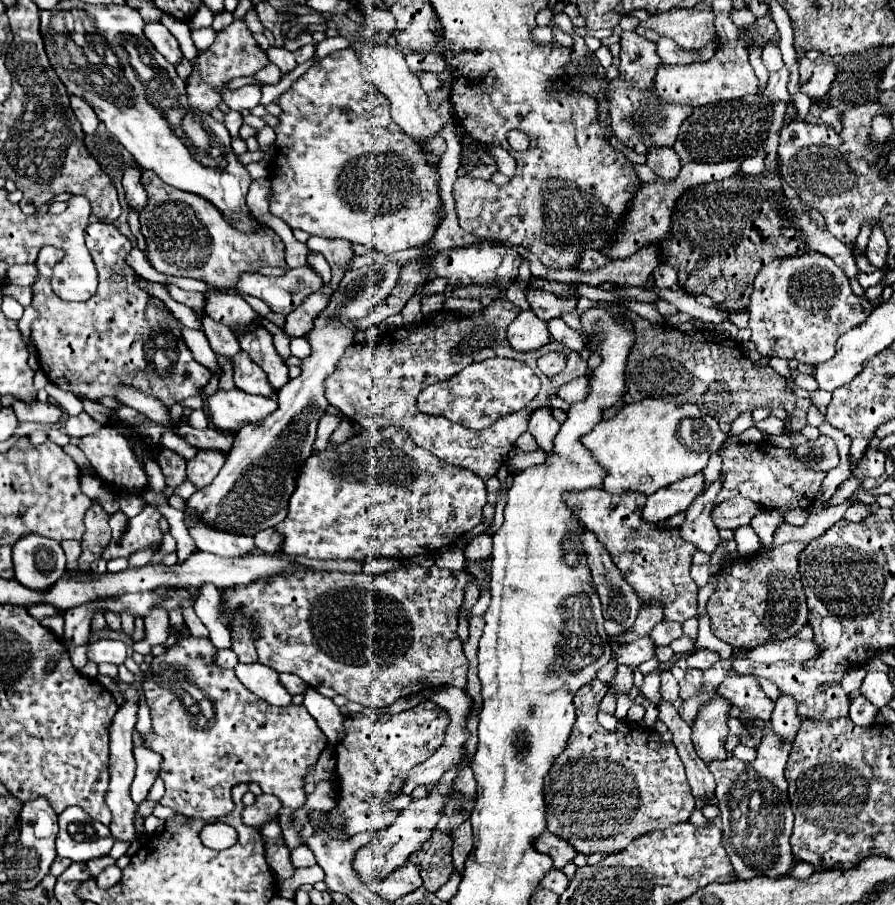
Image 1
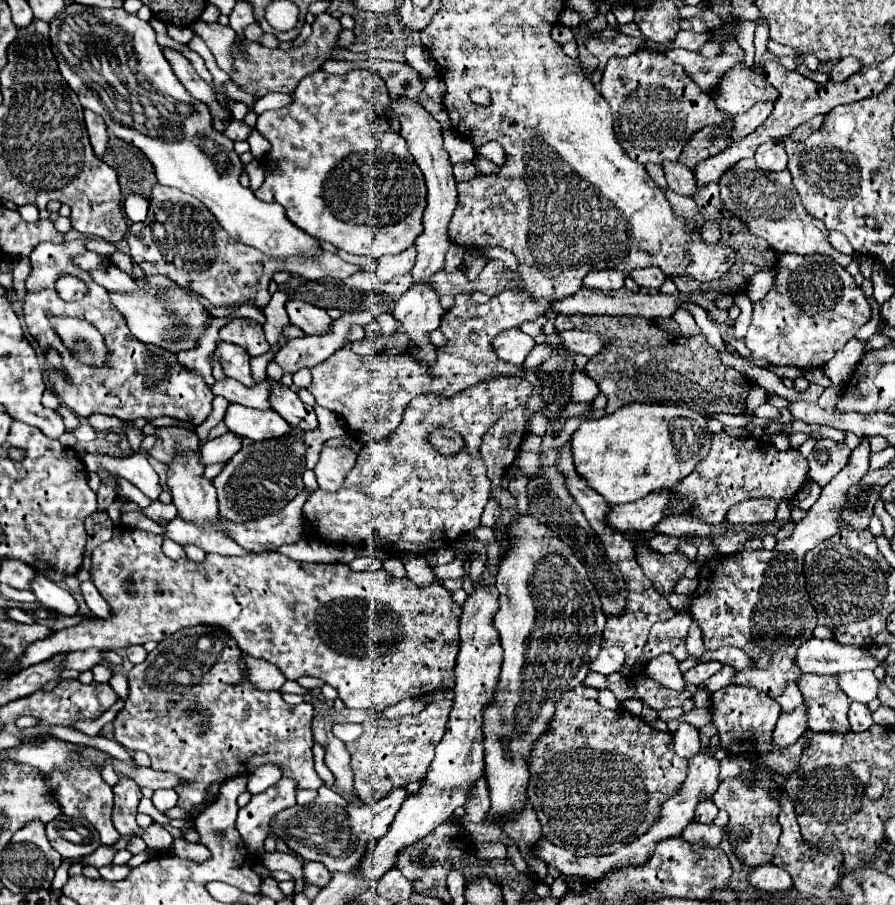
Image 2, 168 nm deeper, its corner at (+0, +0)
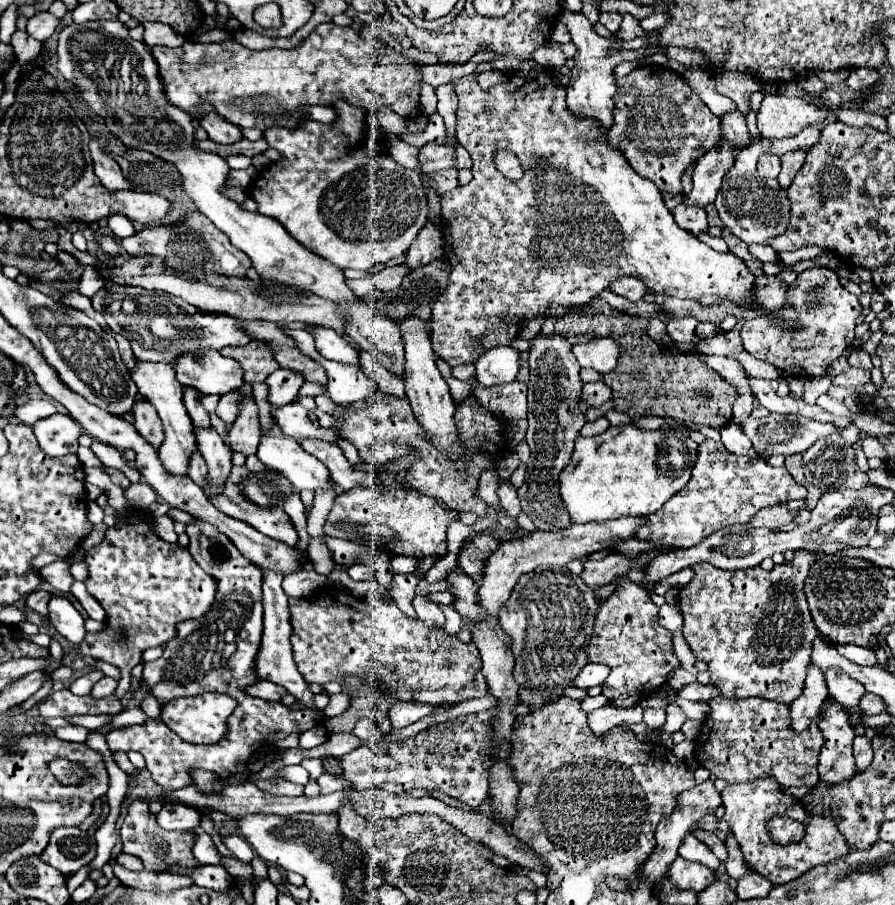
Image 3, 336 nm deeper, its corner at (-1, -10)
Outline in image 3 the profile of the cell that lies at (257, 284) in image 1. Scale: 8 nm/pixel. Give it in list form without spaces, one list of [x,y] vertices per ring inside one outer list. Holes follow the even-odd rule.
[[[306,324],[306,328],[314,336],[316,350],[320,352],[320,356],[328,360],[338,360],[338,362],[360,364],[360,354],[352,346],[348,346],[348,342],[338,332],[318,324]]]

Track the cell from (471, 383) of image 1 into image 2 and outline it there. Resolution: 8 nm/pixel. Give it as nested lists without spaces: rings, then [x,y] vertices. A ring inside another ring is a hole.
[[[493,378],[489,382],[481,382],[477,386],[471,386],[463,390],[461,394],[455,394],[453,398],[441,398],[435,394],[423,394],[411,400],[411,404],[405,408],[403,422],[397,430],[393,430],[387,438],[375,444],[367,444],[363,452],[357,458],[357,468],[347,474],[343,486],[327,494],[323,490],[315,490],[309,500],[303,506],[303,514],[311,526],[313,536],[319,536],[319,540],[329,544],[377,544],[379,550],[383,550],[389,556],[395,556],[397,552],[421,552],[427,548],[443,546],[455,542],[459,536],[473,532],[479,526],[479,518],[483,514],[483,508],[489,500],[489,478],[485,476],[485,462],[481,462],[481,436],[491,428],[505,412],[515,410],[517,406],[525,404],[525,400],[531,396],[531,384],[523,378]],[[435,428],[453,429],[465,440],[465,448],[455,456],[443,456],[433,450],[429,444],[429,434],[433,434]],[[431,474],[431,478],[429,478]],[[433,474],[443,474],[443,480],[435,478]],[[445,536],[449,540],[445,540]]]

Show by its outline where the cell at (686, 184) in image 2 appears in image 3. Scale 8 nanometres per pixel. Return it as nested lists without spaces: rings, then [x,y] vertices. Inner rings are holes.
[[[682,200],[676,208],[674,208],[674,218],[676,222],[690,230],[690,232],[706,232],[708,230],[708,222],[706,222],[706,210],[698,204],[686,204],[686,200]]]

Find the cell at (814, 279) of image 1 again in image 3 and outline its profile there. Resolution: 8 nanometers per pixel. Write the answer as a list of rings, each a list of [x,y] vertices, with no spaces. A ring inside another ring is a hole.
[[[814,266],[798,274],[788,286],[786,304],[770,314],[760,314],[748,320],[740,336],[744,348],[758,360],[764,360],[778,370],[786,370],[790,376],[812,378],[826,374],[828,366],[844,354],[854,340],[856,318],[862,314],[862,304],[856,294],[850,294],[838,280],[838,276],[824,268]],[[780,324],[794,324],[792,330],[782,330]]]

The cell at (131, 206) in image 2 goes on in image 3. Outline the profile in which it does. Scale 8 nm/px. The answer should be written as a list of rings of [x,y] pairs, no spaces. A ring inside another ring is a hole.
[[[122,214],[110,216],[108,226],[110,226],[110,230],[112,230],[112,234],[114,234],[116,238],[126,238],[126,236],[132,236],[132,234],[136,232],[136,230],[134,230],[134,224],[132,224],[126,216],[122,216]]]

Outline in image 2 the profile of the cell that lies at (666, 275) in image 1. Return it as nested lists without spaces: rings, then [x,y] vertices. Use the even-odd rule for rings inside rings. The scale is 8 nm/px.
[[[651,266],[651,268],[637,268],[637,270],[631,270],[629,276],[643,288],[659,288],[663,284],[663,280],[667,278],[657,266]]]

